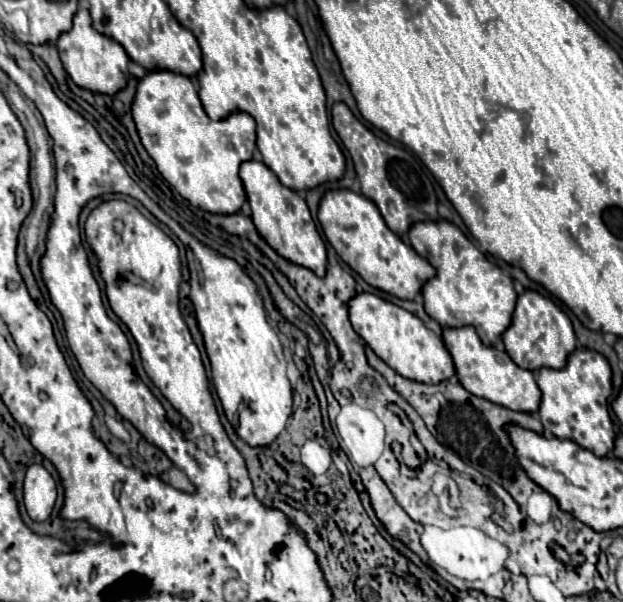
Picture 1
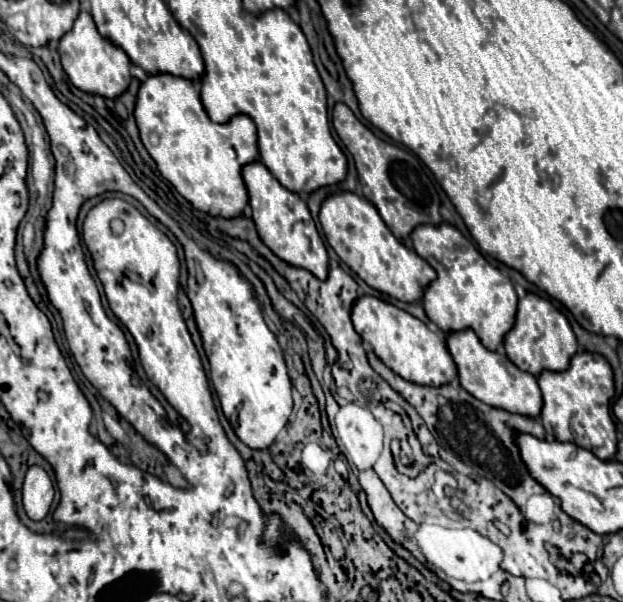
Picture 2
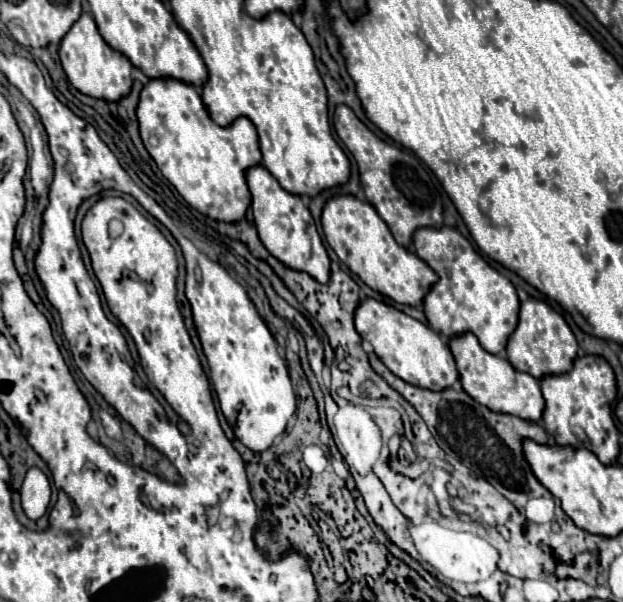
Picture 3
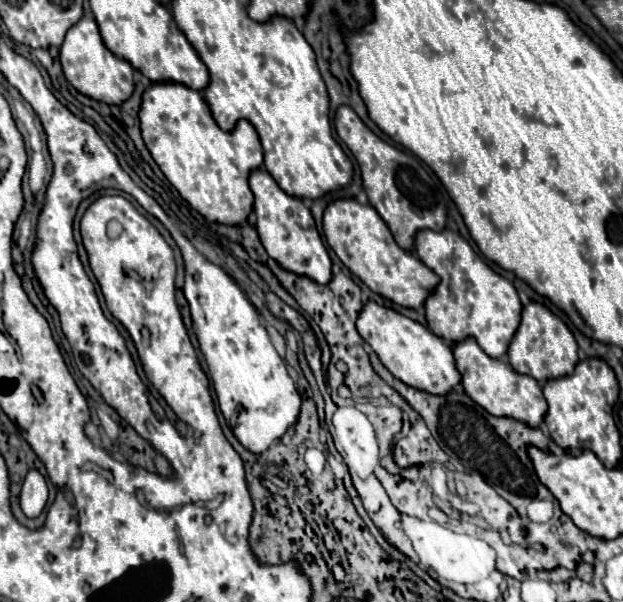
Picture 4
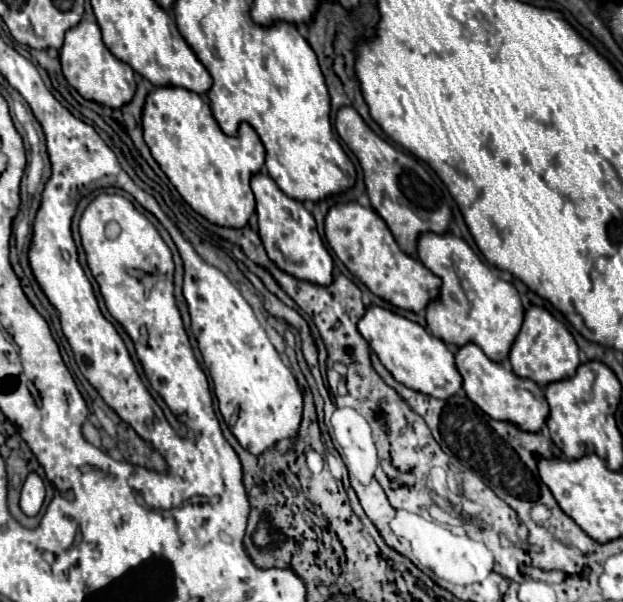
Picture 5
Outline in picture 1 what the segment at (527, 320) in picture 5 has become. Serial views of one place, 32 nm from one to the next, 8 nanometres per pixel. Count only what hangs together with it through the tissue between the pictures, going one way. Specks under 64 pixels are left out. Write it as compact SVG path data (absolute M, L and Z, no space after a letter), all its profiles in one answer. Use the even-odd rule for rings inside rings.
M524 290L524 294L518 296L512 322L502 334L502 342L510 358L520 368L534 372L542 366L562 368L568 354L576 348L576 334L566 312L562 312L562 308L558 308L548 296L542 296L536 290Z

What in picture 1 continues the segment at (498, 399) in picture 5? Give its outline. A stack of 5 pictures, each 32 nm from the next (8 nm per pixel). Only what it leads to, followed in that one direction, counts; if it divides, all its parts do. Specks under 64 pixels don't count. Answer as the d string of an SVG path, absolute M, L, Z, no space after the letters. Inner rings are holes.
M462 326L462 328L442 328L442 340L454 360L456 376L460 384L494 404L522 410L522 412L534 412L540 406L540 390L536 386L536 376L530 370L520 368L504 350L498 350L496 346L488 346L480 340L474 326Z

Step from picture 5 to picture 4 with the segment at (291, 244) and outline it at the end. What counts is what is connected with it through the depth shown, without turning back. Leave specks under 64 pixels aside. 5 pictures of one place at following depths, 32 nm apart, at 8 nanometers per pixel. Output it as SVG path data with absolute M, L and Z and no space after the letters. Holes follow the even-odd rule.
M262 168L250 172L250 190L254 194L254 214L256 214L256 230L260 232L260 240L270 254L282 268L304 274L318 284L328 284L332 276L332 260L322 244L322 238L316 230L314 218L304 202L296 196L286 194L276 180Z

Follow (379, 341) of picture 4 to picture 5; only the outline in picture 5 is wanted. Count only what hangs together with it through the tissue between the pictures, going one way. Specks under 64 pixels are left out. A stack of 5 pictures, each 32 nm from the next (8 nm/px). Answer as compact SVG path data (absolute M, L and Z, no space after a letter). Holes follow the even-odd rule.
M368 306L358 322L358 330L370 348L376 352L380 362L390 370L390 374L404 386L424 392L434 398L450 398L462 388L462 376L456 370L454 354L436 336L432 336L420 324L380 306Z

